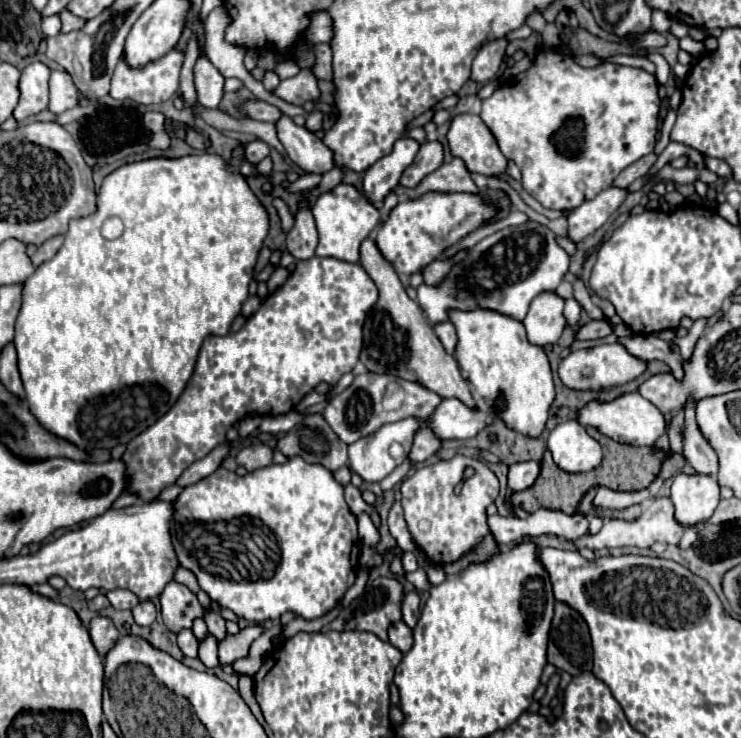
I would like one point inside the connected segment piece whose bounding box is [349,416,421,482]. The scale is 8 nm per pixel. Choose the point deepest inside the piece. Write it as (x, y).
(374, 457)

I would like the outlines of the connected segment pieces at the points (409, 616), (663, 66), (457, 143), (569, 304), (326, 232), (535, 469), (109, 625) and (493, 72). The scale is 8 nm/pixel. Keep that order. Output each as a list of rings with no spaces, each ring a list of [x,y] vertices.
[[[409,592],[403,598],[403,622],[413,630],[419,620],[419,596],[417,592]]]
[[[647,50],[645,56],[647,56],[651,62],[657,64],[657,78],[659,78],[661,84],[665,84],[667,78],[669,78],[669,64],[665,62],[665,58],[663,58],[661,54],[657,54],[657,50]]]
[[[459,114],[451,120],[447,132],[449,150],[461,158],[469,172],[483,176],[501,176],[507,170],[507,158],[497,146],[495,136],[477,114]]]
[[[569,298],[565,302],[565,318],[567,318],[567,324],[577,324],[579,322],[579,312],[581,312],[581,306],[575,298]]]
[[[337,184],[333,190],[321,194],[313,204],[313,216],[319,230],[319,246],[315,256],[333,256],[345,262],[359,262],[359,246],[379,224],[379,210],[351,184]]]
[[[517,462],[517,464],[513,464],[513,466],[509,466],[509,474],[507,474],[509,488],[515,492],[525,490],[535,482],[537,474],[539,474],[539,462]]]
[[[95,616],[91,620],[91,626],[89,626],[89,634],[91,634],[91,640],[97,648],[97,652],[103,656],[113,644],[115,640],[119,638],[119,630],[115,628],[115,624],[111,622],[111,618],[107,616]]]
[[[499,38],[499,40],[487,42],[479,50],[479,54],[473,60],[473,68],[471,68],[471,78],[475,82],[489,82],[497,76],[497,72],[501,70],[501,64],[503,64],[507,44],[509,44],[507,38]]]

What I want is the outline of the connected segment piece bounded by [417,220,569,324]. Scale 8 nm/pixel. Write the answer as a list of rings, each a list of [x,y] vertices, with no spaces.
[[[529,220],[483,238],[469,250],[463,262],[455,264],[451,274],[439,286],[421,284],[417,288],[417,300],[433,324],[445,322],[449,308],[471,310],[475,306],[491,308],[511,318],[523,320],[531,300],[539,292],[555,290],[567,270],[569,256],[557,244],[555,234],[547,226]]]

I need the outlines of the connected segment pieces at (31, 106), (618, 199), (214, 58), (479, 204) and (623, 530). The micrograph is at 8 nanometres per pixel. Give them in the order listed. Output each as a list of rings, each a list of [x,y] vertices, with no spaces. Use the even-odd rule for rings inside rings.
[[[33,62],[21,72],[19,104],[13,112],[17,122],[39,114],[49,104],[49,68],[43,62]]]
[[[611,186],[603,192],[599,192],[593,200],[587,200],[579,208],[571,210],[569,216],[567,216],[567,220],[569,220],[569,238],[573,242],[579,242],[585,236],[593,234],[595,230],[599,230],[601,226],[605,226],[605,222],[625,202],[627,194],[629,192],[625,188]]]
[[[217,6],[215,10],[209,12],[207,18],[221,18],[221,26],[219,24],[209,24],[207,26],[207,38],[205,38],[205,48],[201,48],[201,54],[205,54],[209,58],[209,62],[225,76],[225,78],[239,78],[243,82],[243,86],[247,90],[251,90],[255,94],[255,98],[265,100],[269,104],[277,104],[287,116],[295,116],[299,108],[287,104],[285,100],[277,98],[275,94],[267,92],[265,86],[261,82],[257,82],[247,68],[243,66],[243,48],[239,46],[231,46],[223,40],[223,30],[227,26],[227,14],[223,14],[223,8]]]
[[[427,192],[419,198],[411,198],[407,202],[397,204],[389,212],[387,220],[381,222],[375,234],[375,244],[399,276],[411,276],[415,272],[421,272],[433,260],[437,260],[447,248],[463,240],[467,234],[489,224],[495,214],[497,206],[481,194]]]
[[[659,496],[651,498],[643,504],[643,514],[635,520],[619,520],[619,518],[609,518],[605,520],[603,528],[597,534],[583,534],[581,538],[573,540],[573,546],[577,550],[581,548],[591,548],[591,550],[601,550],[601,548],[613,548],[613,546],[637,546],[637,548],[651,548],[655,542],[665,542],[665,544],[679,544],[683,532],[687,530],[677,518],[675,518],[675,508],[671,498]]]

